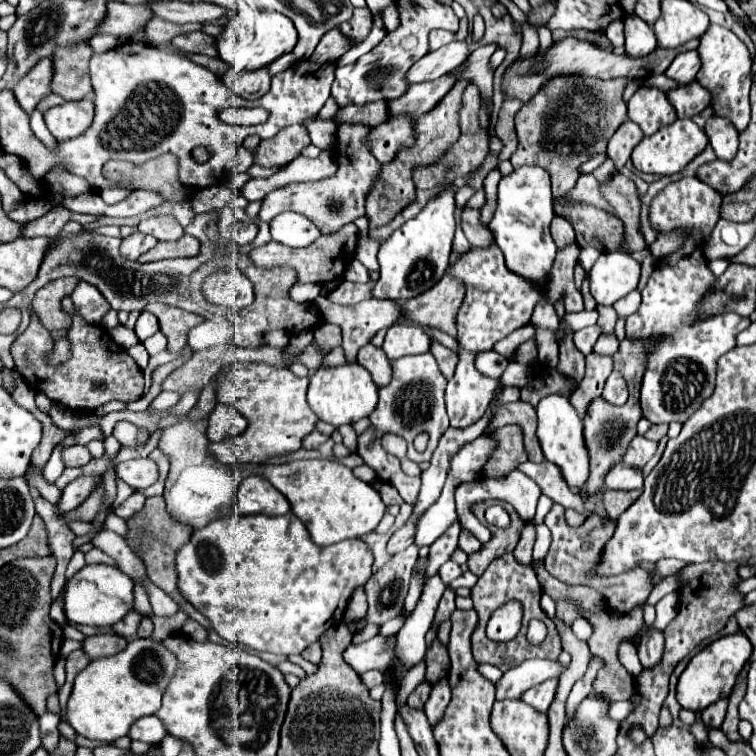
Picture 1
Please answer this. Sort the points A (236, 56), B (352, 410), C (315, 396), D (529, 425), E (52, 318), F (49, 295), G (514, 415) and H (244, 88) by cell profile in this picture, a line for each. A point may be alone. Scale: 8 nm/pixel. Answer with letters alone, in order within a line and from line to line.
A
B C
D G
E F
H

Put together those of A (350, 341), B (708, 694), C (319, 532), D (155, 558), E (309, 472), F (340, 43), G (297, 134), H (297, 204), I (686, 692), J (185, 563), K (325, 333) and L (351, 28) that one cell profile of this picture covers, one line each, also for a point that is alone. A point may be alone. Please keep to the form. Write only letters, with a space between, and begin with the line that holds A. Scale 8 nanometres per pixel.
A
B I
C E
D
F
G
H
J
K
L

